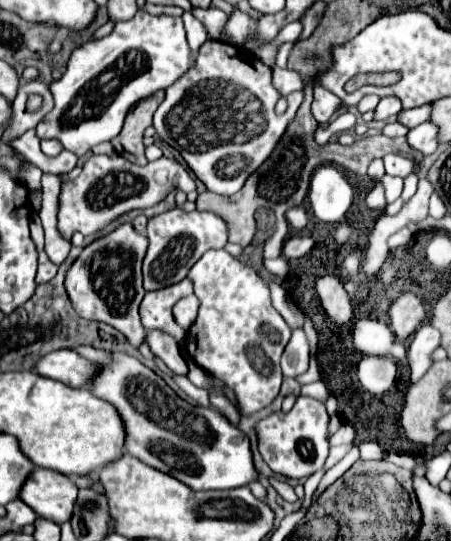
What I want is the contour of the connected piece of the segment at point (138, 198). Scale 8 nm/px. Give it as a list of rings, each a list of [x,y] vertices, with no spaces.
[[[91,155],[81,175],[61,187],[61,207],[57,215],[59,231],[65,239],[71,239],[75,231],[81,231],[83,235],[97,233],[121,213],[153,207],[163,201],[171,191],[179,189],[183,193],[191,193],[197,191],[197,183],[177,159],[161,157],[147,163],[145,167],[139,167],[121,155]]]

